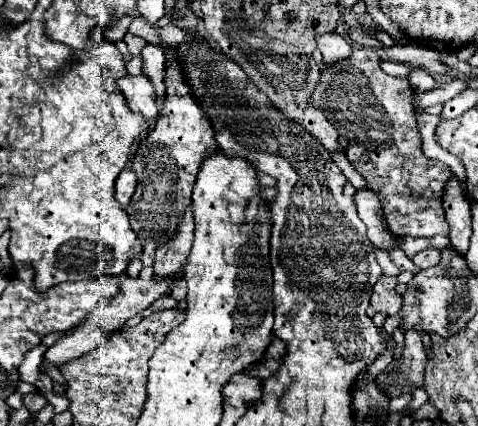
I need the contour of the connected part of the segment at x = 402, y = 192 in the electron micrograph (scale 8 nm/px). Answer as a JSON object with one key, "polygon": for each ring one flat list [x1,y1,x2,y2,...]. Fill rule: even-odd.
{"polygon":[[360,49,350,61,342,61,342,65,322,67,322,79,318,89,314,91,312,101,326,113,336,131,348,137,346,157,354,165,354,169,368,181,368,189,372,189,380,197,388,229,396,237,432,239,436,233,448,233,442,195,446,183,452,179,452,171,448,165,424,157,420,149,422,137,416,127,416,111,412,105,414,91,408,81,400,81,396,77,386,75,378,63,380,57,376,51]]}

